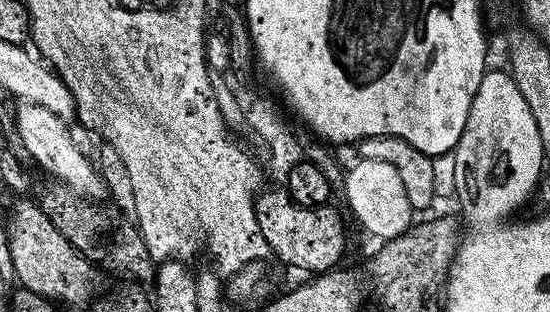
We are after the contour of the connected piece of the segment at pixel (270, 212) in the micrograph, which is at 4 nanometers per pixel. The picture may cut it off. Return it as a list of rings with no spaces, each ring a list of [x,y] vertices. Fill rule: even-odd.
[[[286,189],[265,190],[256,197],[255,211],[261,234],[265,236],[272,255],[299,270],[326,272],[336,269],[347,250],[347,238],[343,235],[343,222],[334,205],[298,206]]]

